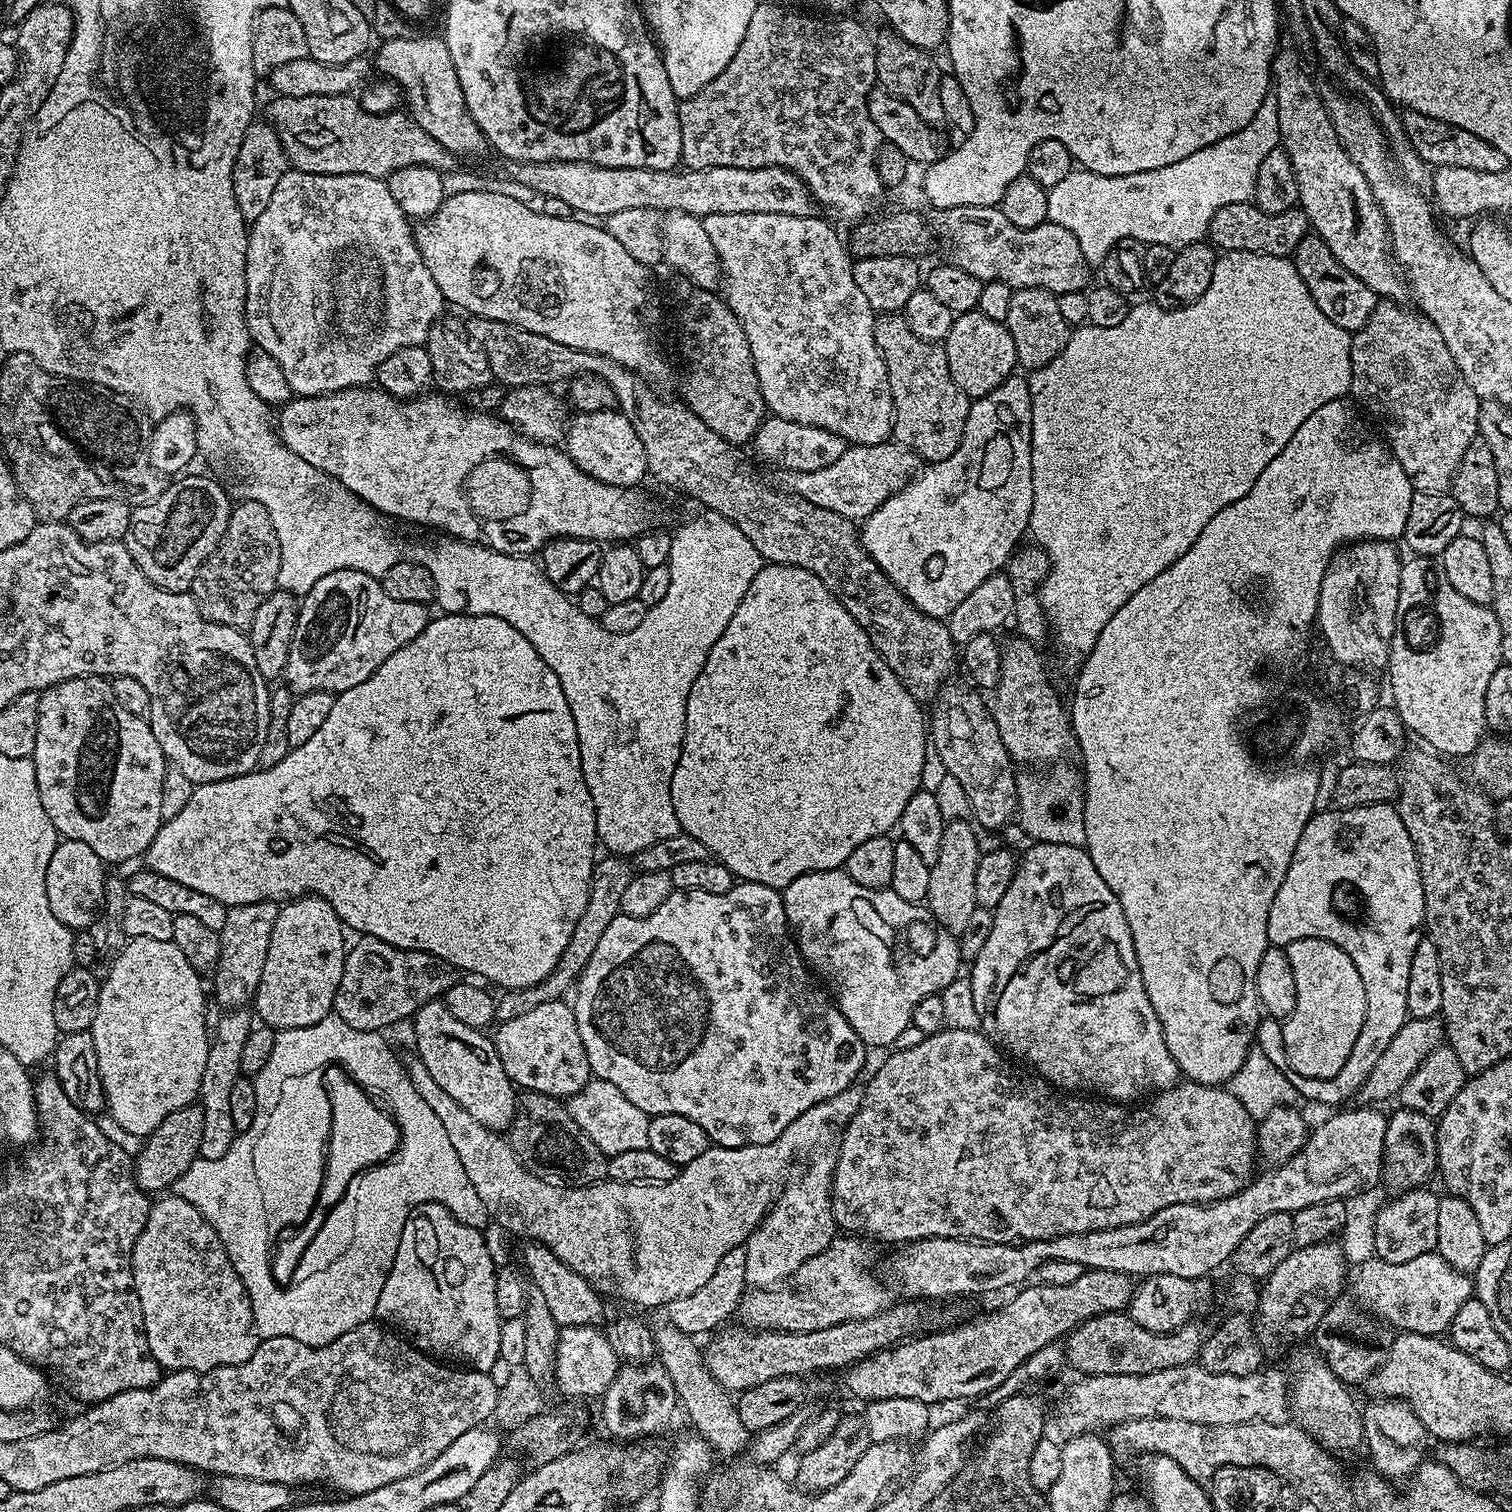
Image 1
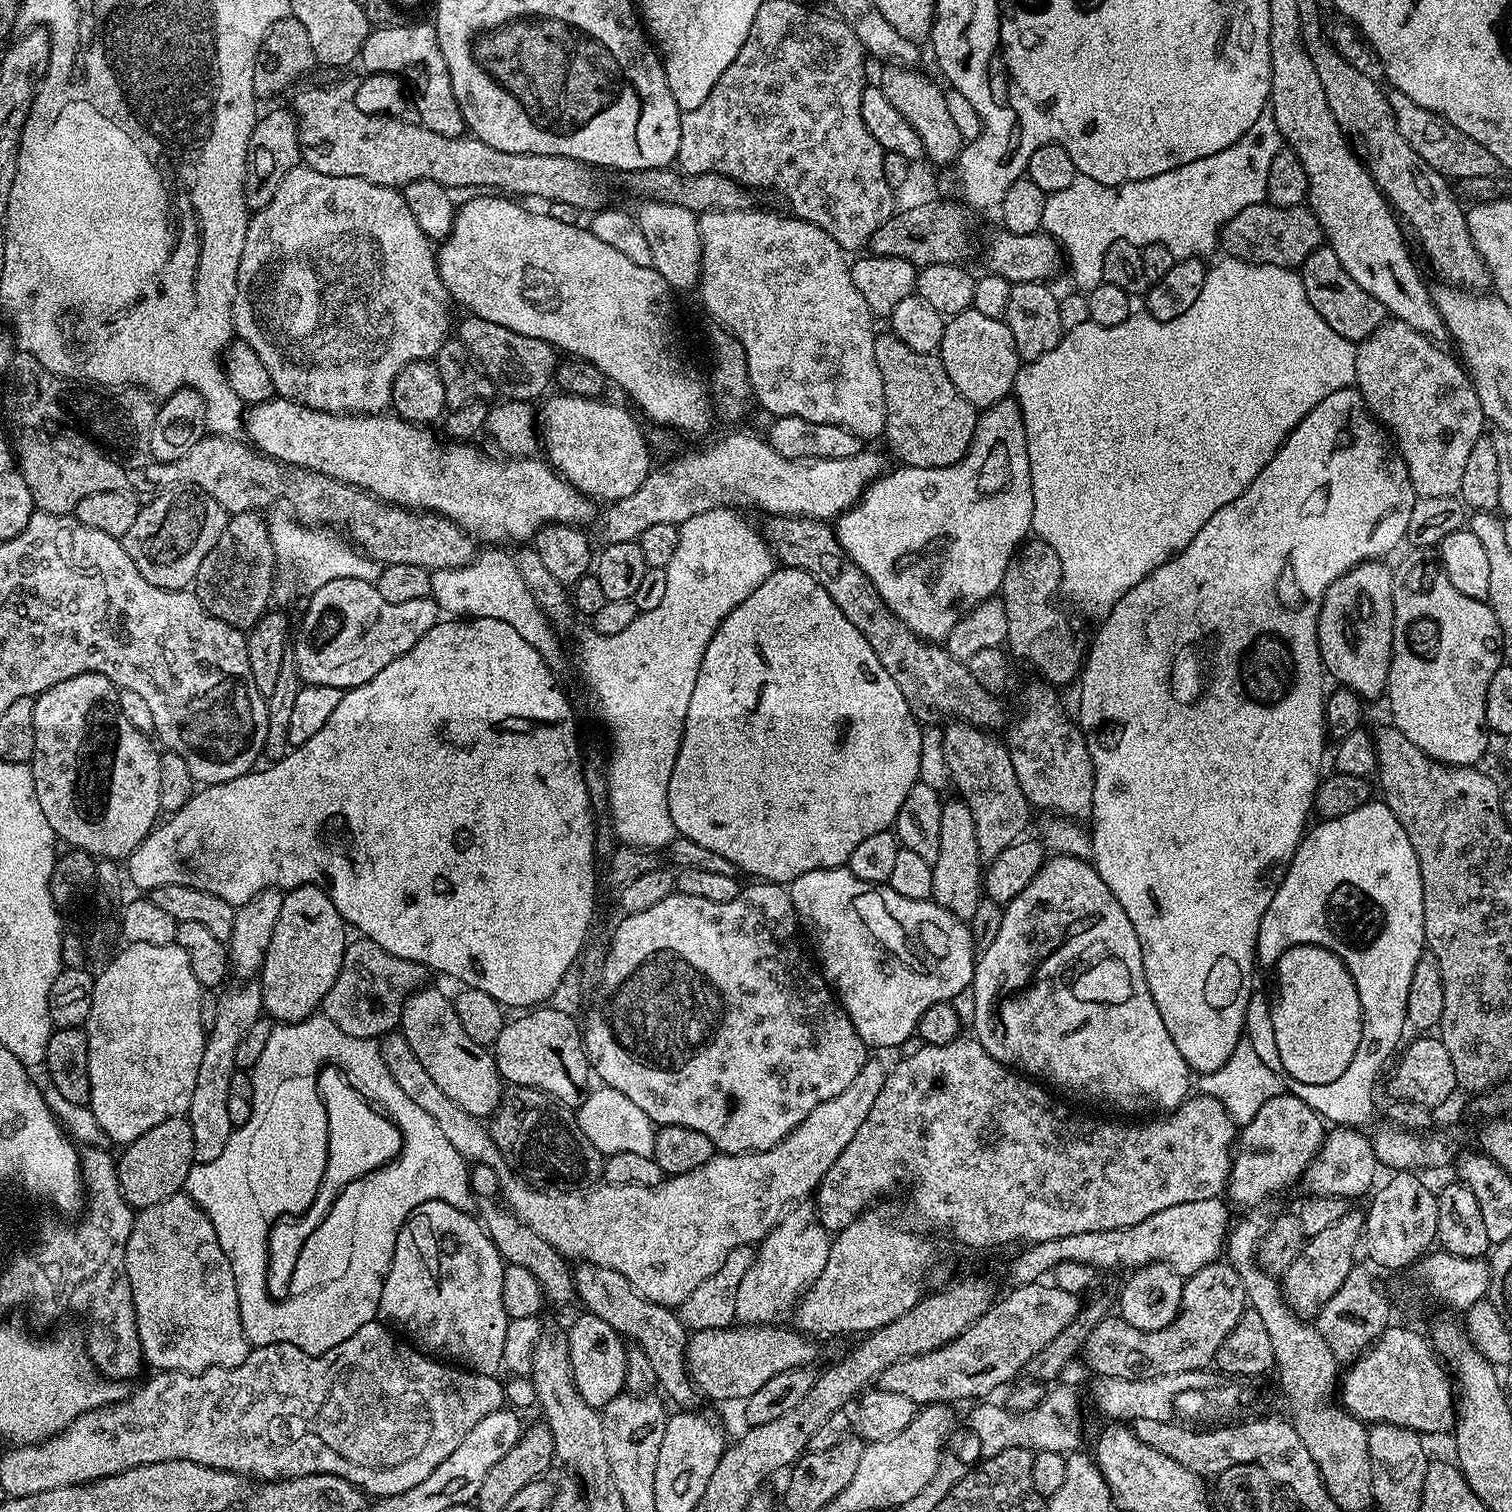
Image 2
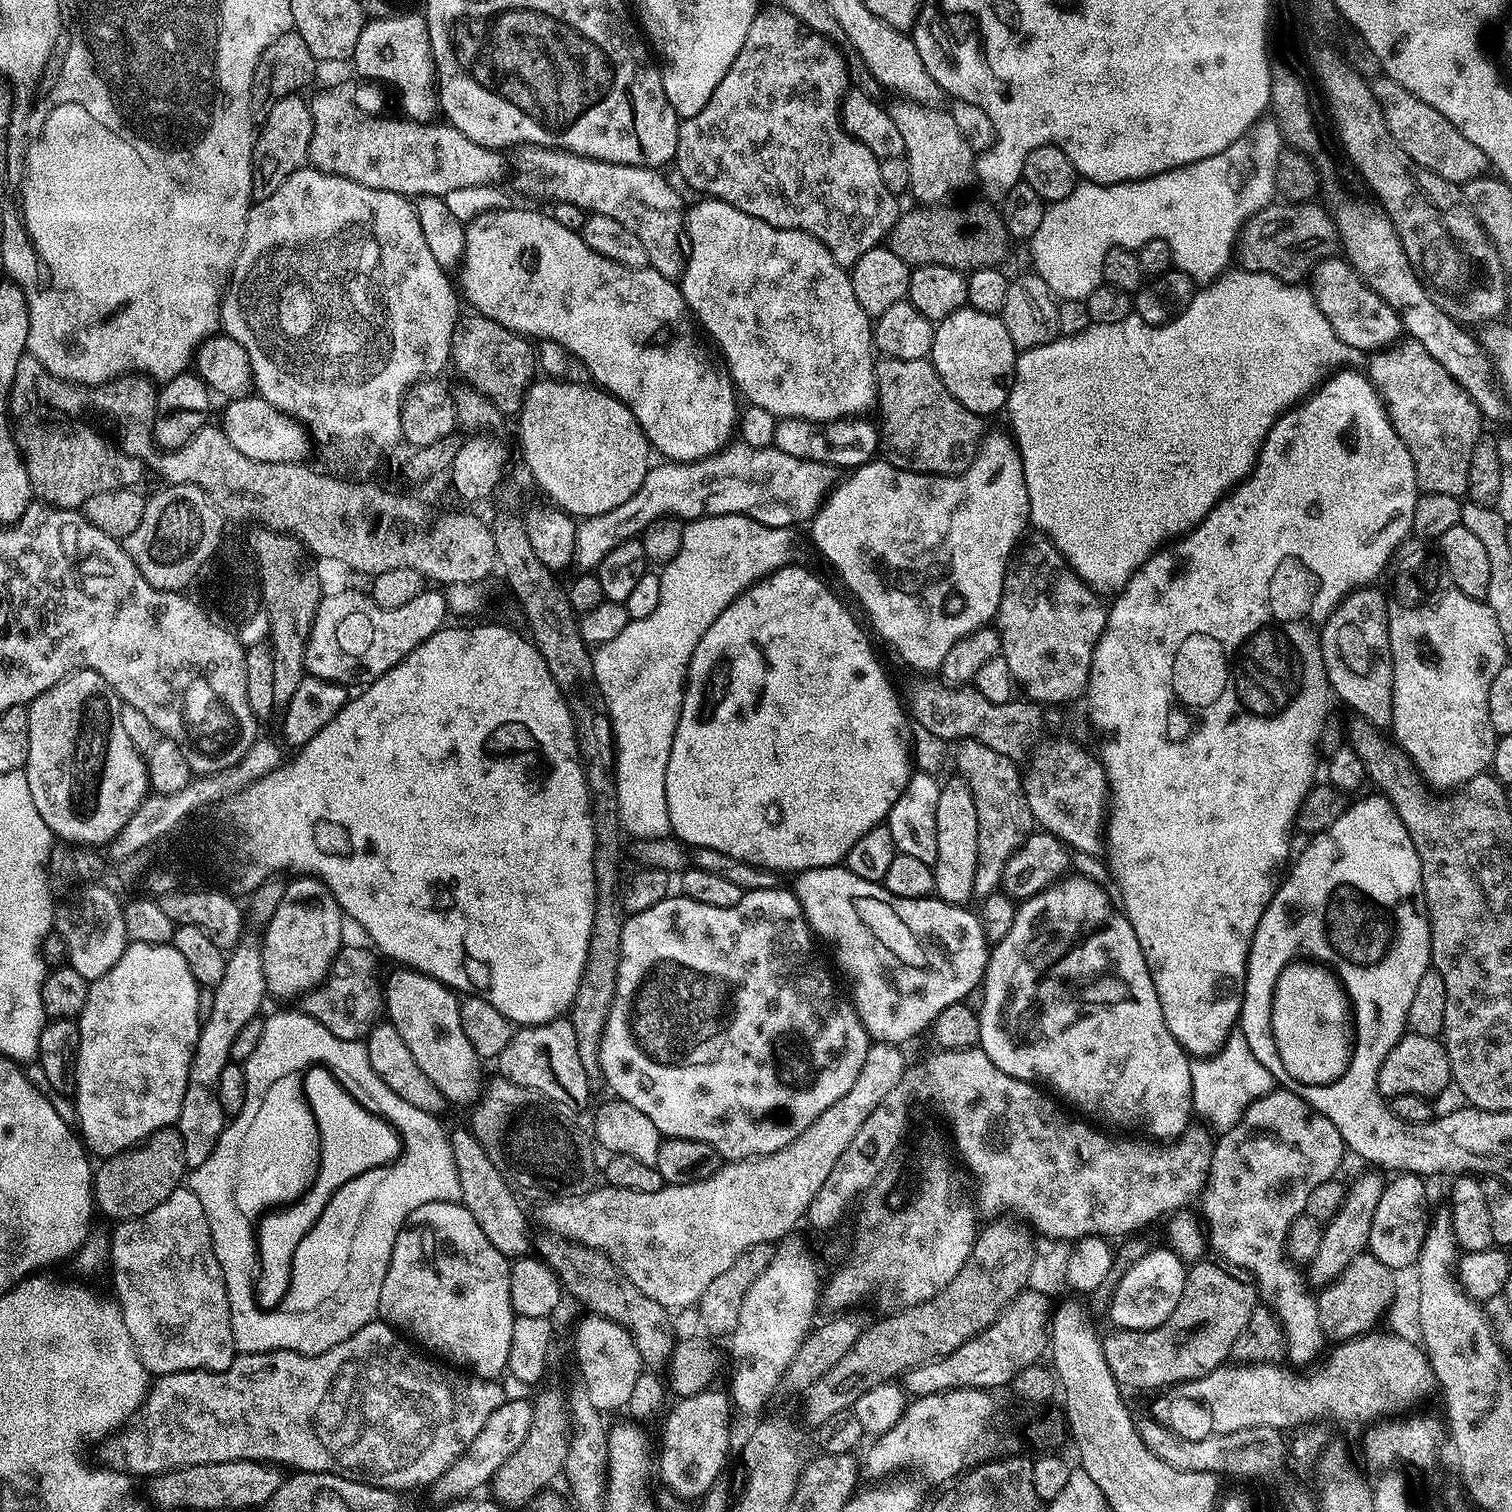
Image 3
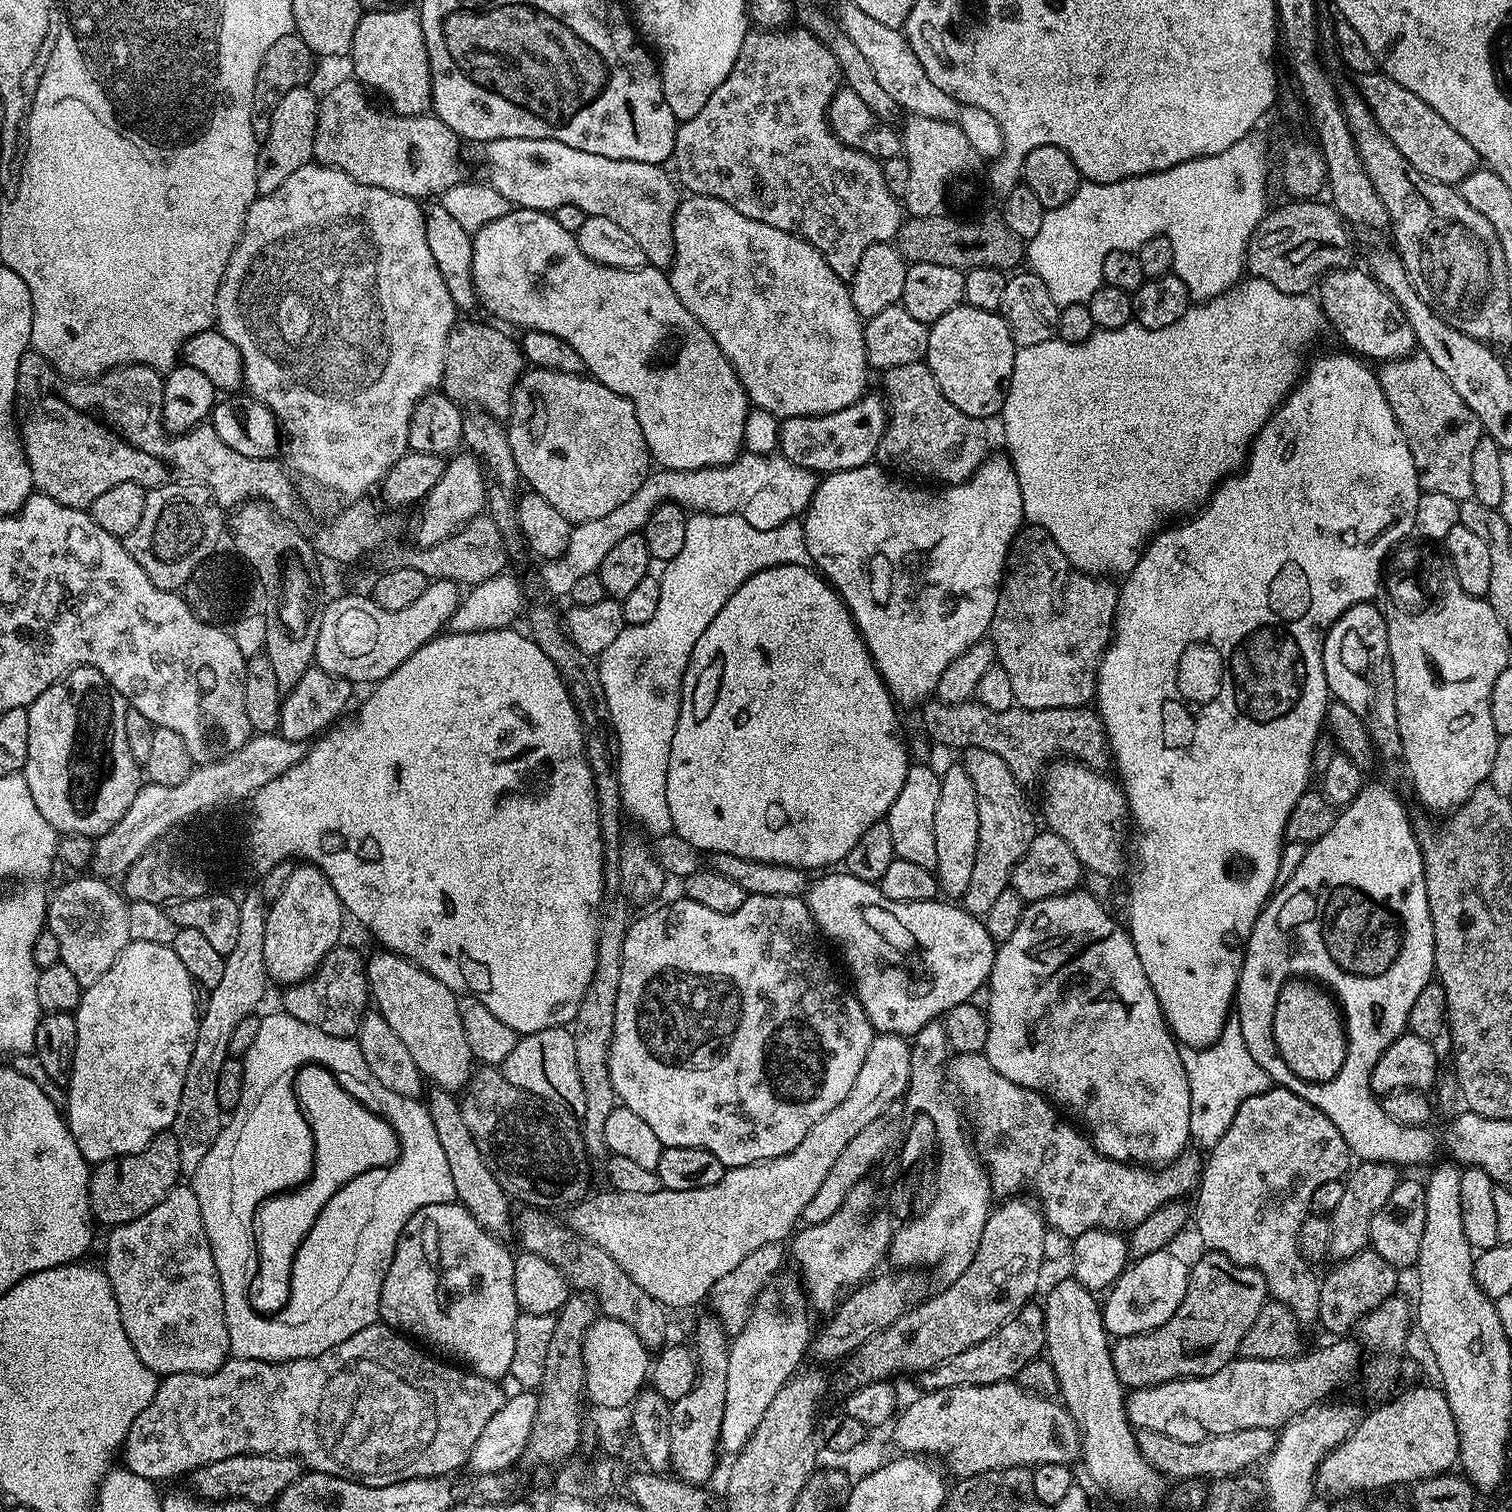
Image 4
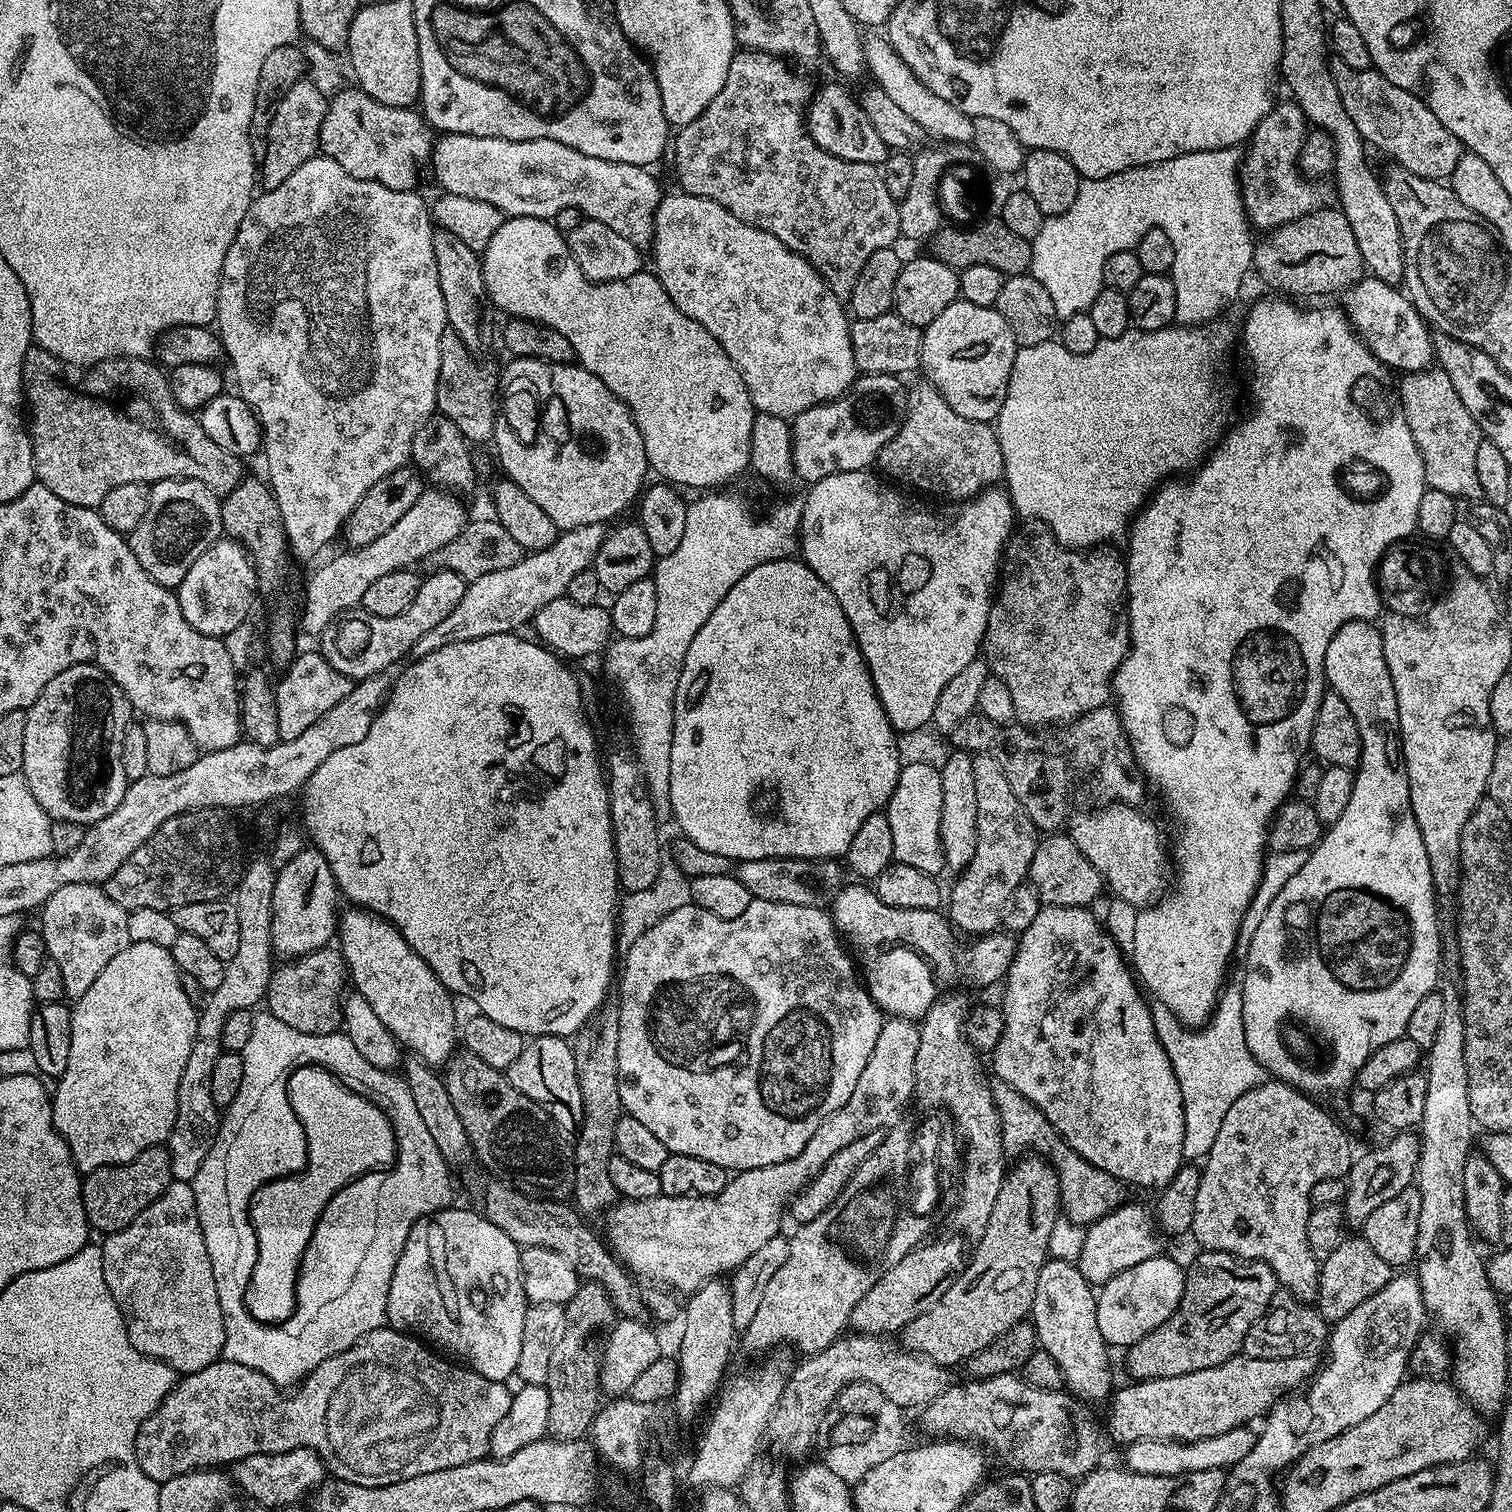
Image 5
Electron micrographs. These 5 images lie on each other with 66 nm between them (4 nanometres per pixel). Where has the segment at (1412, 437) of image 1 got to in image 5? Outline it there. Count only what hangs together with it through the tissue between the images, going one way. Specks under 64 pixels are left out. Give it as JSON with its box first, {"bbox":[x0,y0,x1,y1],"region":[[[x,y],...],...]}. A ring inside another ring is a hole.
{"bbox":[1398,366,1483,502],"region":[[[1429,366],[1420,372],[1409,372],[1401,380],[1404,381],[1398,384],[1400,401],[1410,434],[1414,434],[1414,442],[1422,454],[1425,485],[1442,490],[1442,494],[1450,494],[1460,502],[1483,501],[1477,469],[1482,433],[1462,398],[1458,398],[1458,390],[1454,390],[1450,377],[1440,367]]]}

